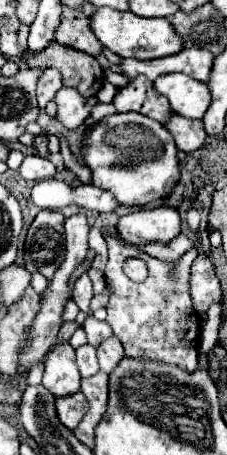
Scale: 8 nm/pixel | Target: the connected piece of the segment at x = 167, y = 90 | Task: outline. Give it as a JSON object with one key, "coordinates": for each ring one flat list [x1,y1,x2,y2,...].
{"coordinates":[[163,74,153,82,153,88,171,102,171,110,185,118,203,118,211,94,207,86,187,74]]}

